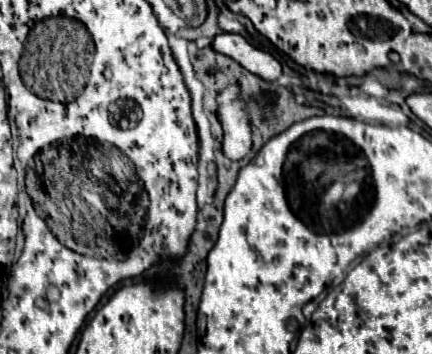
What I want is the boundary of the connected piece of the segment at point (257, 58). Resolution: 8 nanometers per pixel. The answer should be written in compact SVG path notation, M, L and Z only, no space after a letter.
M221 33L213 39L211 47L237 63L241 63L247 71L259 75L265 81L277 81L281 77L281 63L275 61L269 53L255 49L241 35Z

